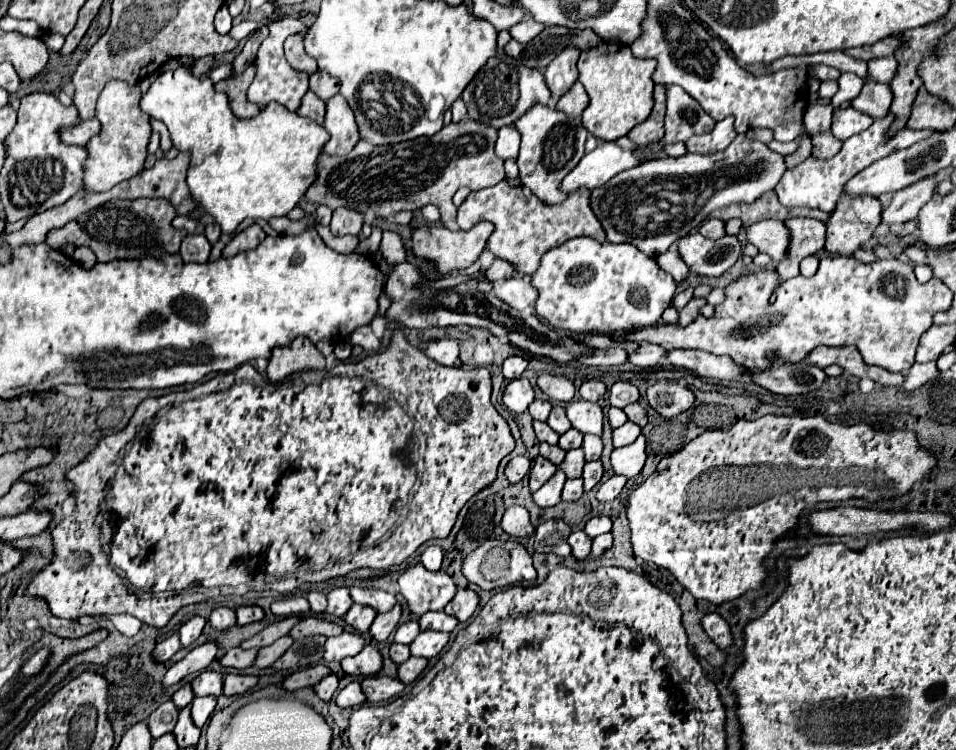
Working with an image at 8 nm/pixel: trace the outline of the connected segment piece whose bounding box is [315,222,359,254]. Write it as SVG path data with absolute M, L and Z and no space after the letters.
M319 222L315 224L315 230L319 232L321 240L323 240L331 250L335 250L335 252L349 254L349 252L353 252L353 250L359 246L359 238L357 238L357 236L343 236L343 238L337 238L337 236L333 236L333 234L329 232L327 226L323 226L323 224L319 224Z

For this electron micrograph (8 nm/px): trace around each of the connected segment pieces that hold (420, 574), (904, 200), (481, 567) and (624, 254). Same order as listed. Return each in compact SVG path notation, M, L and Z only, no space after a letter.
M421 562L407 568L397 582L399 592L409 604L409 610L417 616L423 616L429 610L443 610L457 592L453 576L443 570L425 570Z
M933 174L919 180L917 184L899 190L893 196L893 202L883 210L881 220L887 224L897 224L917 218L923 204L927 204L927 200L931 200L937 194L937 184L939 184L939 174Z
M491 538L491 540L483 542L475 552L471 552L465 558L463 574L467 576L469 582L481 586L483 590L495 590L495 588L503 588L503 586L513 586L517 582L533 584L537 580L537 570L533 566L533 558L525 550L525 546L519 544L517 540L501 542L497 538Z
M571 238L549 250L533 274L533 284L539 290L537 316L557 330L579 334L631 332L655 326L663 310L671 306L677 288L673 276L633 244L599 244L593 238Z

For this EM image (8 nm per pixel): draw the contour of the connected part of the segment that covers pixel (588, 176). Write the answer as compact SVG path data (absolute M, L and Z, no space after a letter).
M599 142L599 146L593 152L585 154L581 162L561 180L561 192L569 194L579 188L599 188L617 172L629 170L637 164L639 160L633 156L633 152L621 150L613 142Z

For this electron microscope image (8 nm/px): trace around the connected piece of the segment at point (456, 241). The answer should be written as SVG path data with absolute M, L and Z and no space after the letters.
M479 222L475 224L471 230L463 232L463 230L449 230L445 228L443 224L425 224L425 226L419 226L415 232L413 232L413 242L411 242L411 250L417 254L417 256L423 256L427 260L433 260L439 268L441 274L449 274L451 270L465 270L469 268L473 262L479 260L481 252L485 250L487 246L487 240L489 236L495 232L495 226L489 224L489 222Z

